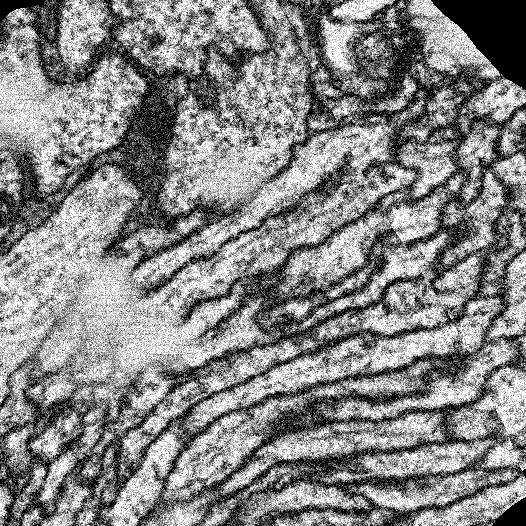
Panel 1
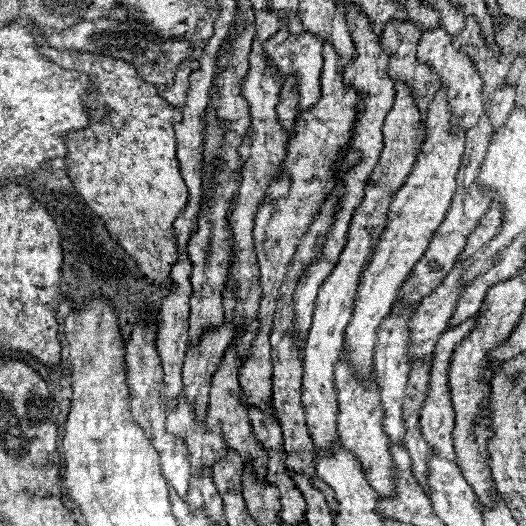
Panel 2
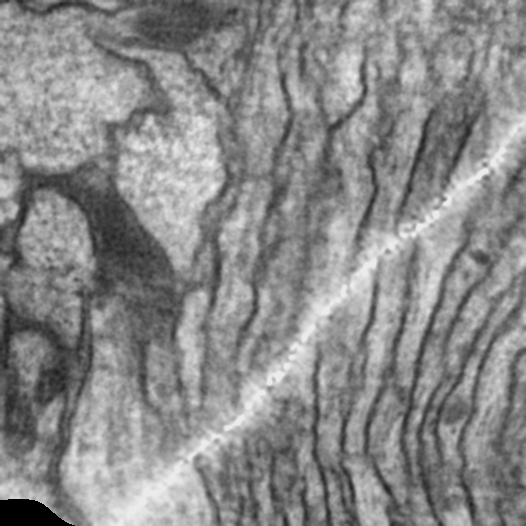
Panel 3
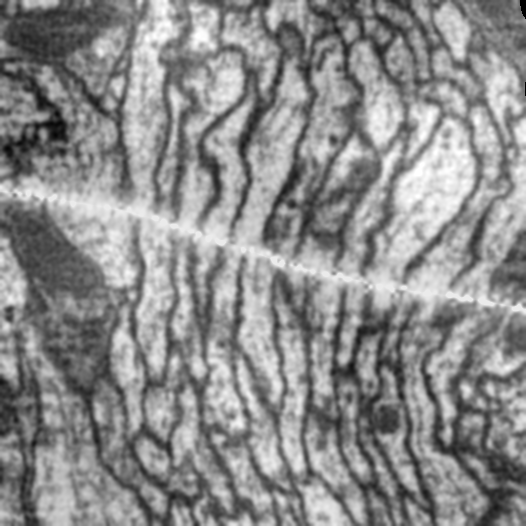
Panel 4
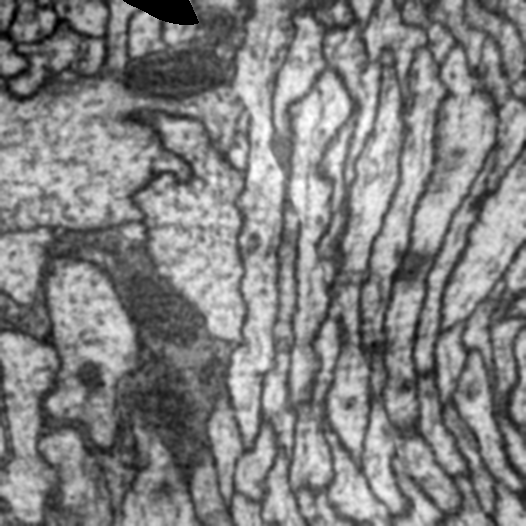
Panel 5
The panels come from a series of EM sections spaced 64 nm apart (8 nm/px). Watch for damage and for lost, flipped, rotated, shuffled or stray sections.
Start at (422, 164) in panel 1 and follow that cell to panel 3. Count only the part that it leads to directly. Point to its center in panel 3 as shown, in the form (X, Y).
(337, 70)

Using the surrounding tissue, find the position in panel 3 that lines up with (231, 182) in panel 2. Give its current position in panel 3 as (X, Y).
(280, 171)

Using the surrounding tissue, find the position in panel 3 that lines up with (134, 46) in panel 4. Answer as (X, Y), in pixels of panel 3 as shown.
(256, 40)

